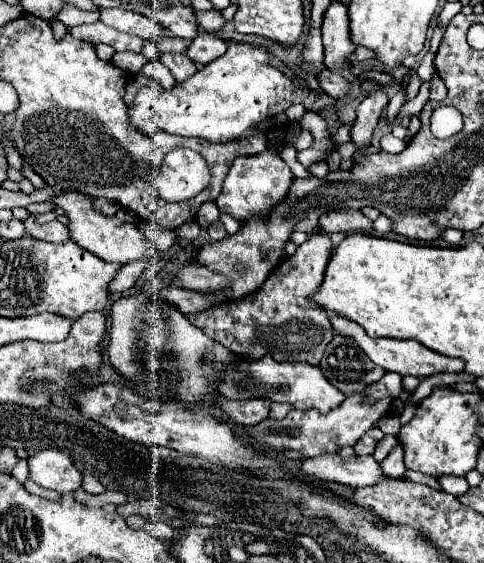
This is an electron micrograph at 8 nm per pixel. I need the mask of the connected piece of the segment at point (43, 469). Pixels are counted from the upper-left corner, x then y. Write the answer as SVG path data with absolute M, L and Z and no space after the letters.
M40 450L28 458L28 466L32 482L60 494L74 492L82 484L82 474L74 468L72 458L62 450Z

